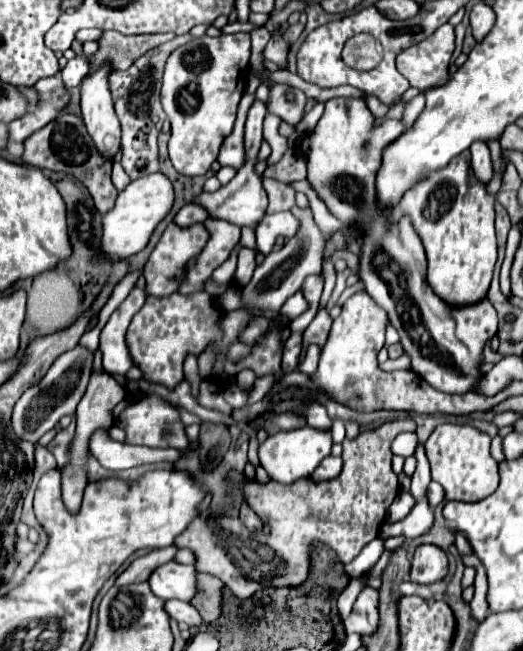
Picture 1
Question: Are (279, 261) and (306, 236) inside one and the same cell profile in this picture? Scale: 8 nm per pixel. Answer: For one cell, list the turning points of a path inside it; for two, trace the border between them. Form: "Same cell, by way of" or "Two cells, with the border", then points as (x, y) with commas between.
Same cell, by way of (291, 247)

